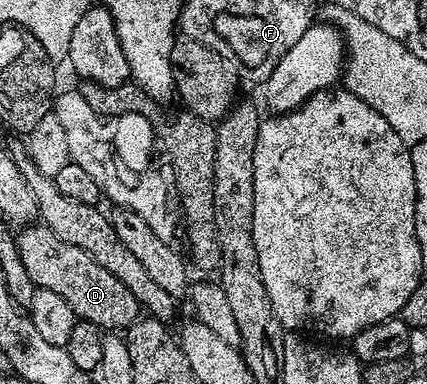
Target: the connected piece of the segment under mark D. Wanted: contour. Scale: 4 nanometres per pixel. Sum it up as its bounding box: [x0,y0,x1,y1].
[17,226,139,330]

